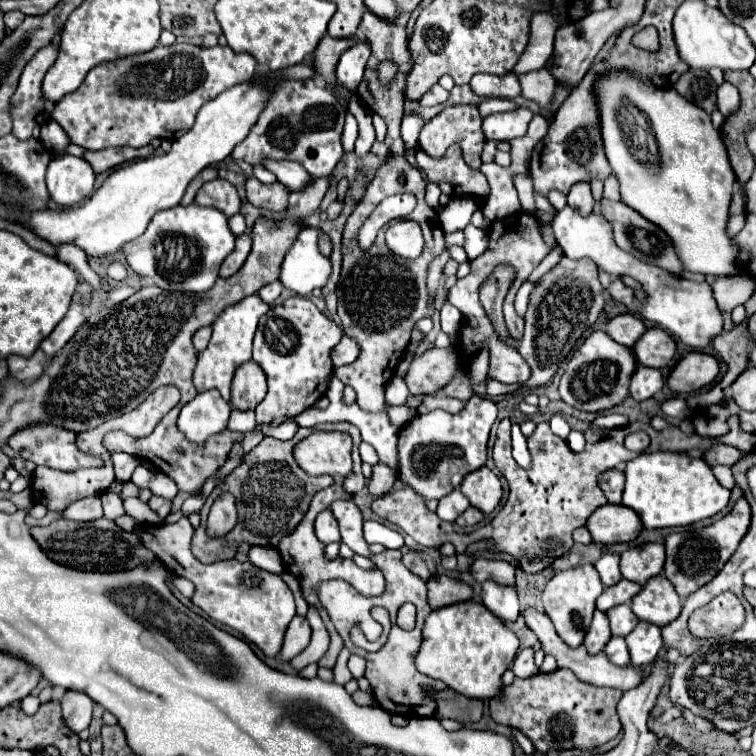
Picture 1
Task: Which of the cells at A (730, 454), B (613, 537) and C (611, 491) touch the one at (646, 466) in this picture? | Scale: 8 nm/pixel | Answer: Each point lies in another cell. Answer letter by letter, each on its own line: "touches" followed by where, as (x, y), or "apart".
A: touches (706, 462)
B: touches (634, 511)
C: touches (623, 487)

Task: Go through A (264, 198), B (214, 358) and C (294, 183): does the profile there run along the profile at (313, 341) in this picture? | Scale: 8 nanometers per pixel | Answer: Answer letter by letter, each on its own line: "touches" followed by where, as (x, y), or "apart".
A: apart
B: touches (255, 331)
C: apart

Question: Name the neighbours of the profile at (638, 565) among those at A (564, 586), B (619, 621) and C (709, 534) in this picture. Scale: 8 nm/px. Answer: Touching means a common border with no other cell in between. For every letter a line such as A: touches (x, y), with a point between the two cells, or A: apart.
A: apart
B: apart
C: touches (665, 556)

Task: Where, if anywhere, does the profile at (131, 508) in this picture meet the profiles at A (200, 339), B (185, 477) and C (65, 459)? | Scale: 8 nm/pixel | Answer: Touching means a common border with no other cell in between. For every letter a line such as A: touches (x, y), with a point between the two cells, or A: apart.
A: apart
B: apart
C: apart

